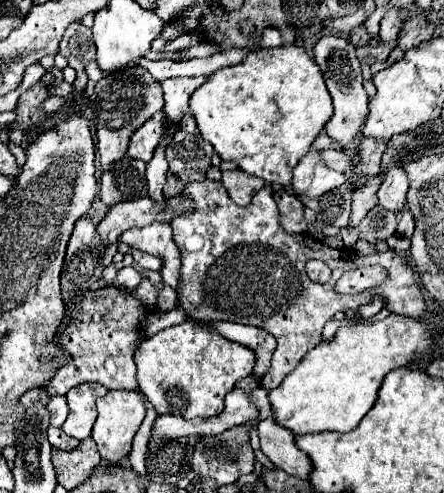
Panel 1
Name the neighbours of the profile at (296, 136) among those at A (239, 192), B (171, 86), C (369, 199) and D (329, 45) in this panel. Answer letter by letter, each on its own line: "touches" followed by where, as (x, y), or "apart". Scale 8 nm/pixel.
A: touches (252, 175)
B: touches (192, 93)
C: apart
D: touches (326, 88)

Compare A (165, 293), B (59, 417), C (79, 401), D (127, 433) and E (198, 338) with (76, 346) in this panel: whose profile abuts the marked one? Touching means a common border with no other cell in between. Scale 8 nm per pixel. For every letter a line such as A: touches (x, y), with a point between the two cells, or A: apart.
A: touches (156, 298)
B: touches (57, 395)
C: touches (87, 382)
D: touches (123, 389)
E: touches (135, 367)

